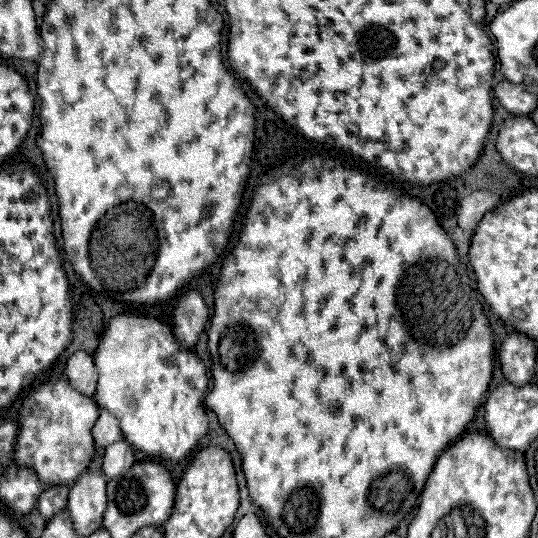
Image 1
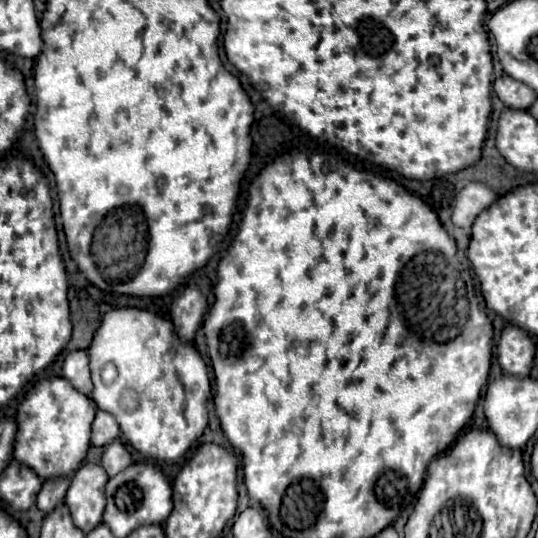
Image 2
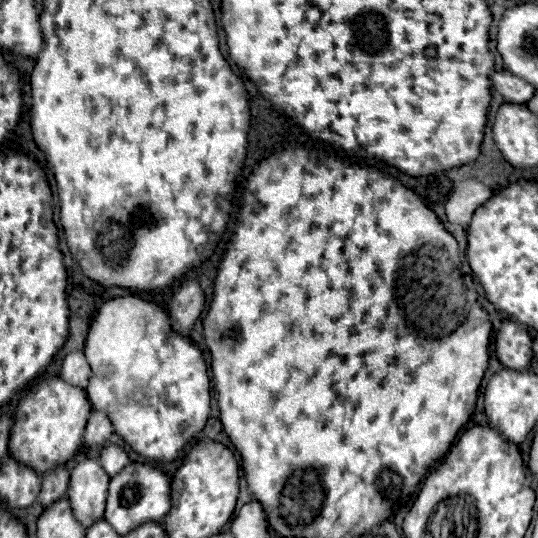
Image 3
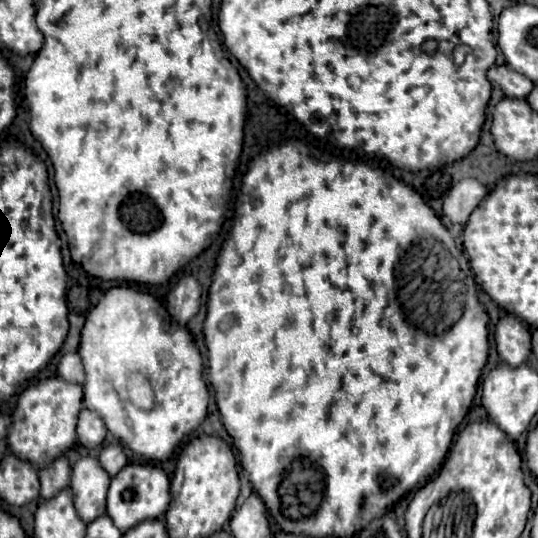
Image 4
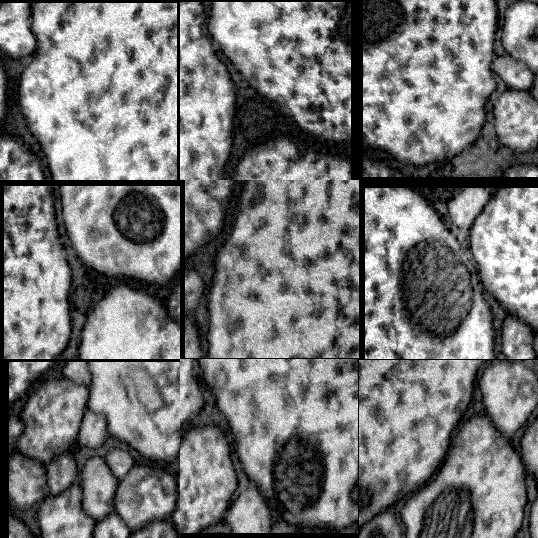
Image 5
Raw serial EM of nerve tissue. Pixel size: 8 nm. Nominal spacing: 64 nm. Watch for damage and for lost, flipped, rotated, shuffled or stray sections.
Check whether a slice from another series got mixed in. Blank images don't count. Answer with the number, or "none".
none

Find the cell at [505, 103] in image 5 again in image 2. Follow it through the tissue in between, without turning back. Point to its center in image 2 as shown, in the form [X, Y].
[525, 144]

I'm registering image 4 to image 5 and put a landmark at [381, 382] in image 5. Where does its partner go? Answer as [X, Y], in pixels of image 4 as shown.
[381, 381]

